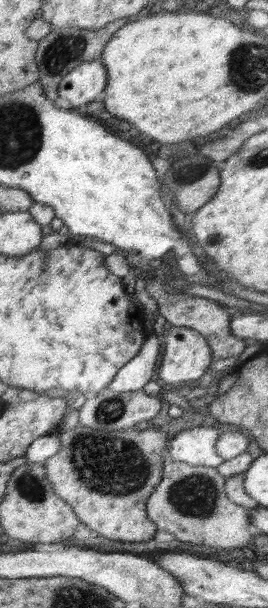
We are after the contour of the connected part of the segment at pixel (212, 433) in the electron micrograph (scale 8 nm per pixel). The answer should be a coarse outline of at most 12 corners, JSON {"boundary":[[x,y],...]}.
{"boundary":[[197,426],[166,444],[166,456],[189,465],[218,468],[220,431]]}

